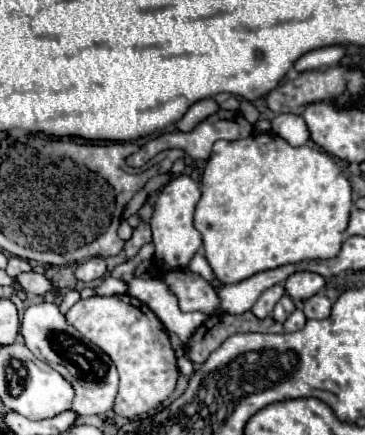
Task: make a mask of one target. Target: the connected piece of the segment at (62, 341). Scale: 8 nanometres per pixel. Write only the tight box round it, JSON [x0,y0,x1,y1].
[20,302,118,416]

